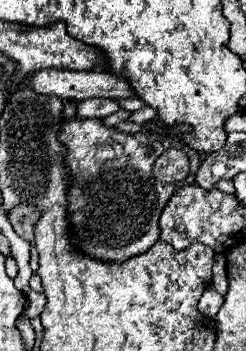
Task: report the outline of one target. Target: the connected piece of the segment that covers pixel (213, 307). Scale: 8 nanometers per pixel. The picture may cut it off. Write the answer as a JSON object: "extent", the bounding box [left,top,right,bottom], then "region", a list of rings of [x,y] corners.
{"extent":[198,286,224,318],"region":[[[210,286],[210,288],[204,290],[204,294],[202,294],[200,302],[198,302],[198,312],[204,314],[206,318],[216,318],[222,302],[224,302],[224,296],[218,294],[218,292]]]}

